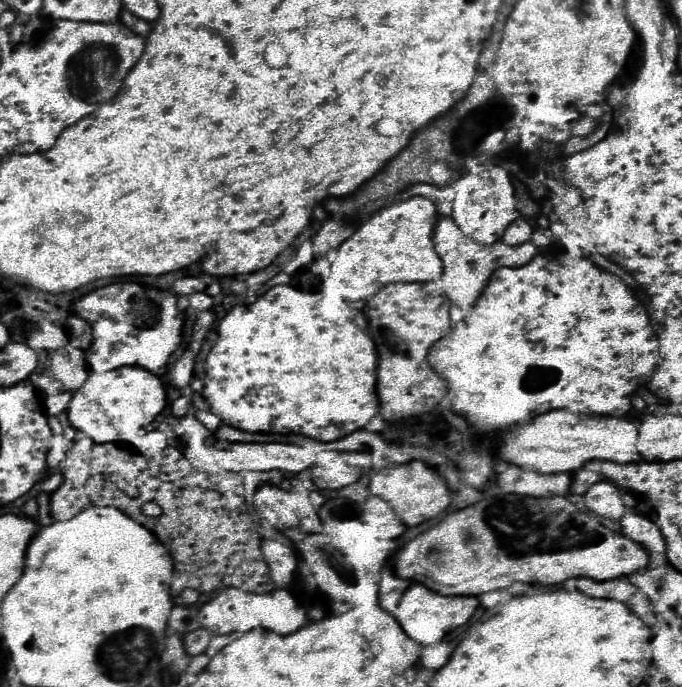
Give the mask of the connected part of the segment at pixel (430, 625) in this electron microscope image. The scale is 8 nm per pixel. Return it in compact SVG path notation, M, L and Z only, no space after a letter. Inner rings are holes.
M412 583L400 601L400 613L396 615L396 621L400 623L402 631L418 645L434 645L446 635L448 629L466 625L476 607L478 607L478 597L464 597L464 595L446 597L438 595L436 591L430 591L422 583Z

